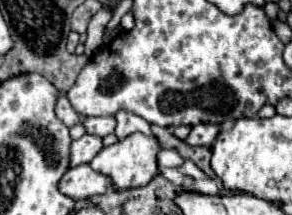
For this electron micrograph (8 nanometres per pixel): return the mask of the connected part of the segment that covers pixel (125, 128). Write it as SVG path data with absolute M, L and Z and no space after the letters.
M119 110L115 114L115 120L117 120L117 128L115 128L115 136L117 140L125 140L129 134L135 134L135 132L141 132L145 136L151 136L151 124L131 112L125 112L125 110Z

